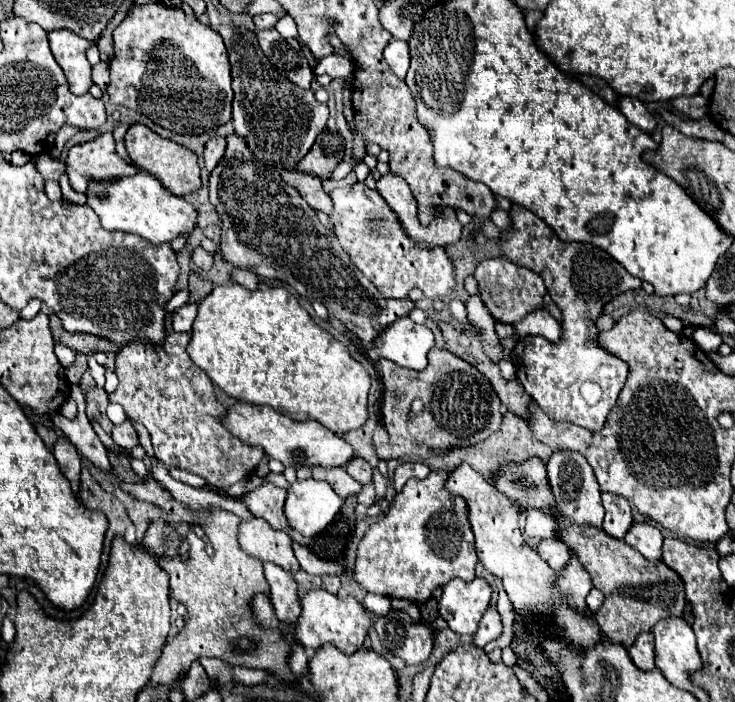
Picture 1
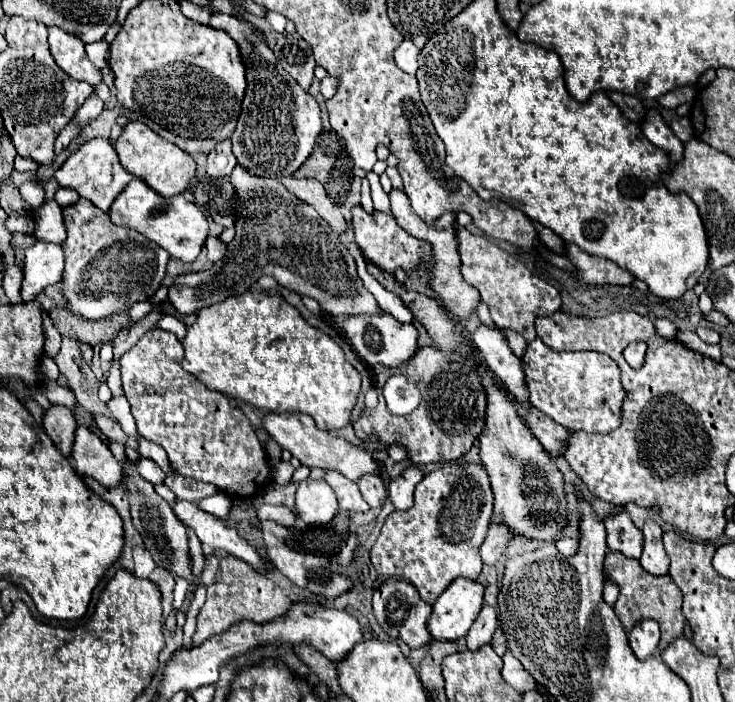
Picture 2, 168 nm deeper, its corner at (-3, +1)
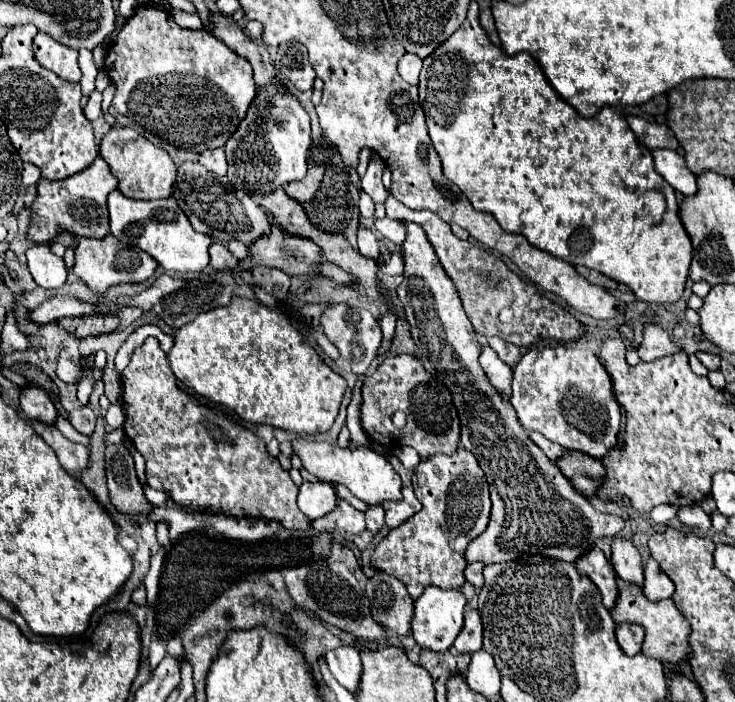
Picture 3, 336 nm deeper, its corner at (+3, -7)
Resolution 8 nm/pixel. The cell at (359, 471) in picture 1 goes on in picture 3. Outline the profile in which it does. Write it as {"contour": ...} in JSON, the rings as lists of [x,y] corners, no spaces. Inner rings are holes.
{"contour":[[[371,505],[371,507],[367,507],[367,511],[365,511],[365,521],[367,521],[367,529],[369,529],[371,533],[377,533],[377,531],[379,531],[379,527],[383,525],[383,519],[385,519],[385,511],[383,511],[381,505]]]}

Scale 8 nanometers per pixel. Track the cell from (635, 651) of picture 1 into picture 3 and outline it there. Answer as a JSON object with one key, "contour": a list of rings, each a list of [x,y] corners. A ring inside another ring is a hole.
{"contour":[[[637,623],[617,625],[615,635],[617,635],[617,643],[625,655],[637,655],[641,651],[641,645],[645,639],[645,631],[641,625],[637,625]]]}

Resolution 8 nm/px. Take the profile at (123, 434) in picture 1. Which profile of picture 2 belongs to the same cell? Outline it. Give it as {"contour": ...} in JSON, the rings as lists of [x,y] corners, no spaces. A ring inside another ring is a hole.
{"contour":[[[93,415],[93,419],[95,419],[95,425],[99,427],[99,431],[101,431],[105,437],[115,439],[115,441],[119,441],[119,443],[125,445],[127,435],[123,433],[123,429],[121,429],[121,425],[119,425],[117,421],[113,421],[113,419],[107,417],[107,415]]]}

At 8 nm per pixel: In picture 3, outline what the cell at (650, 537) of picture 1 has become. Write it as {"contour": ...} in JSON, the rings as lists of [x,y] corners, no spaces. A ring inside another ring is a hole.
{"contour":[[[651,557],[645,565],[645,581],[643,581],[643,593],[645,597],[657,601],[657,599],[667,599],[673,595],[675,587],[673,581],[669,581],[669,577],[657,567],[657,561]]]}

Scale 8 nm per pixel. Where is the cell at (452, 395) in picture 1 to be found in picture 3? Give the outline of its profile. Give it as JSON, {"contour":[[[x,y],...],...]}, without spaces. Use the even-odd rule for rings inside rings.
{"contour":[[[397,355],[385,359],[375,373],[365,377],[361,397],[361,427],[373,441],[385,447],[397,447],[401,443],[409,445],[421,455],[421,461],[437,453],[453,455],[459,449],[461,423],[453,405],[453,395],[441,379],[425,371],[417,357]],[[395,411],[407,415],[407,425],[403,429],[397,429],[391,421]]]}

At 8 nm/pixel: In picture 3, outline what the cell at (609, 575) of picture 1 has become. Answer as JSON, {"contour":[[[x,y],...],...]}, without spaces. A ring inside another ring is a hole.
{"contour":[[[617,579],[617,589],[619,597],[615,607],[611,609],[613,621],[619,623],[639,623],[645,629],[645,643],[643,643],[643,653],[651,659],[657,659],[661,663],[671,663],[677,665],[689,655],[689,621],[679,613],[675,607],[673,599],[661,599],[661,601],[649,601],[639,585],[627,583],[623,579]]]}

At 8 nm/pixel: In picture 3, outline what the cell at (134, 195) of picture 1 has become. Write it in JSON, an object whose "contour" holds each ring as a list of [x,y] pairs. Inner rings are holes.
{"contour":[[[113,191],[109,195],[109,225],[111,233],[117,239],[125,243],[135,243],[167,271],[201,271],[209,263],[207,249],[211,245],[211,239],[191,227],[189,219],[179,209],[173,197],[161,201],[135,201],[125,197],[121,191]]]}

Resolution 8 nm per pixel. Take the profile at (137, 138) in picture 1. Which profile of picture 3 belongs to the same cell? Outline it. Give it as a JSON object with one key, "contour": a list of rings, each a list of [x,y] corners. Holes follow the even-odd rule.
{"contour":[[[113,127],[99,145],[101,157],[111,167],[111,173],[119,179],[119,191],[131,199],[165,199],[173,191],[177,165],[171,155],[149,143],[143,135],[129,127]]]}

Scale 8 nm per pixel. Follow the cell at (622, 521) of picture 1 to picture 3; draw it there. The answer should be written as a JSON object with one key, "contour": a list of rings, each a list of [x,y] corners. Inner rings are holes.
{"contour":[[[615,537],[611,543],[611,565],[615,573],[629,583],[641,585],[643,579],[643,563],[639,557],[639,551],[629,539]]]}

